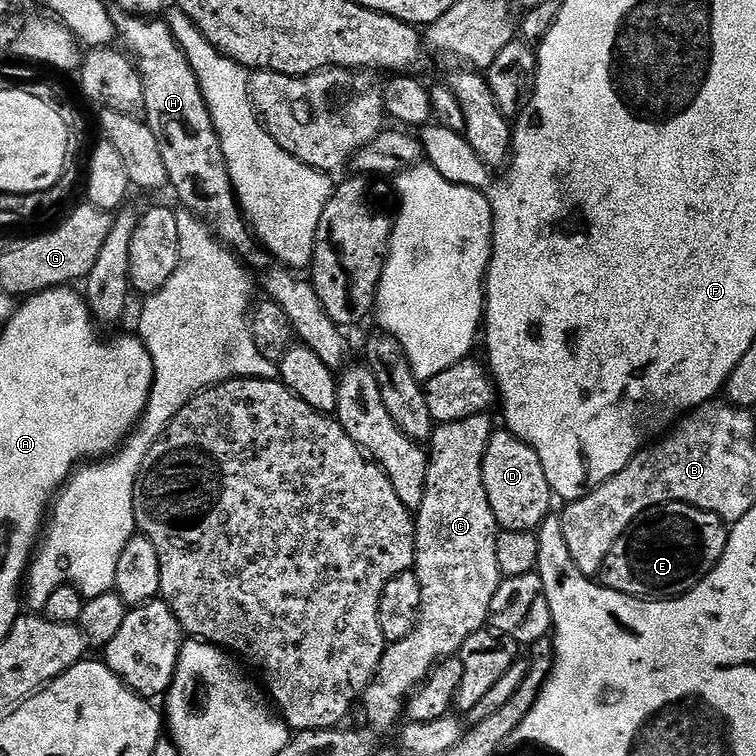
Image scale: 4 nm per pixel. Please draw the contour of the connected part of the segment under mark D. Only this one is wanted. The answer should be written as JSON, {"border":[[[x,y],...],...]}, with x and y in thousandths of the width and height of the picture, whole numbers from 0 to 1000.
{"border":[[[671,569],[652,570],[638,611],[638,638],[643,643],[643,659],[648,664],[648,675],[653,675],[653,685],[665,702],[709,704],[714,692],[731,676],[733,652],[728,638],[722,638],[722,622],[717,622],[712,601],[700,587],[690,586],[684,577]]]}

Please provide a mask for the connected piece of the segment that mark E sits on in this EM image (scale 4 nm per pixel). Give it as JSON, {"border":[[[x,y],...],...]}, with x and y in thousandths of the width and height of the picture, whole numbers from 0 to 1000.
{"border":[[[873,667],[854,675],[825,702],[823,712],[812,717],[807,733],[802,733],[796,743],[792,771],[823,786],[847,788],[851,794],[892,794],[896,788],[906,788],[934,765],[934,759],[939,759],[939,754],[944,754],[963,721],[964,702],[964,694],[943,677],[911,667]]]}

